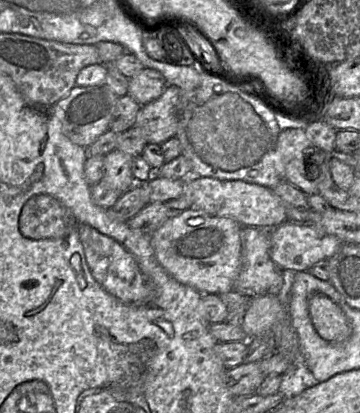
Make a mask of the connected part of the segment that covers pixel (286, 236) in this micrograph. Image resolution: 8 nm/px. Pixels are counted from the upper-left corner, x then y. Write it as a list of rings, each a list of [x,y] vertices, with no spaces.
[[[289,221],[271,229],[272,261],[282,270],[296,273],[308,271],[320,260],[331,258],[344,242],[318,230],[312,225]]]

